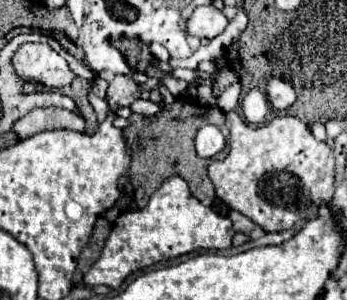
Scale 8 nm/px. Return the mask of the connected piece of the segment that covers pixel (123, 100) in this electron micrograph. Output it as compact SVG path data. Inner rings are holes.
M116 76L106 92L106 102L116 108L116 106L130 106L134 100L138 100L142 94L142 86L132 80L130 76Z

